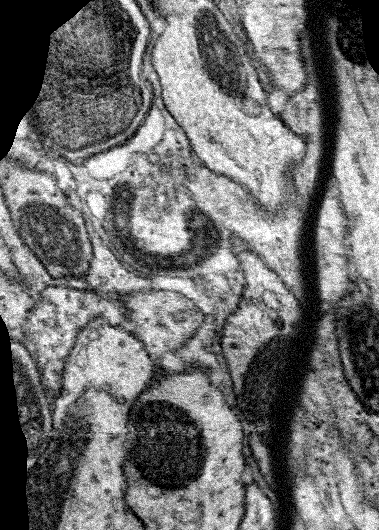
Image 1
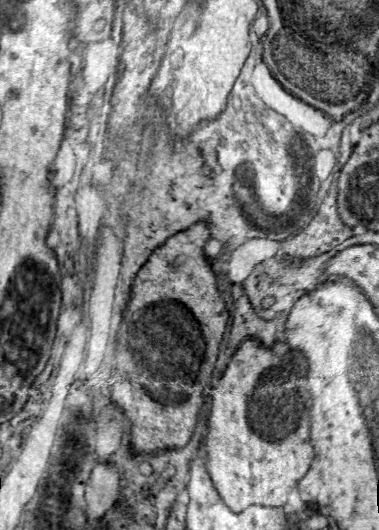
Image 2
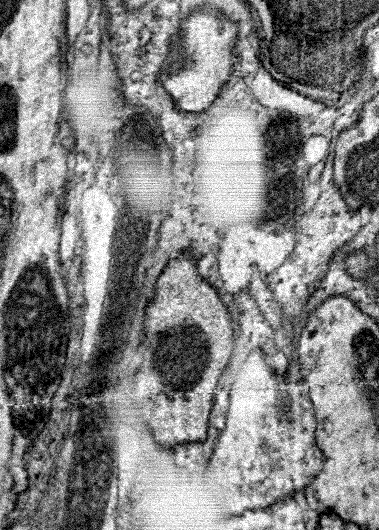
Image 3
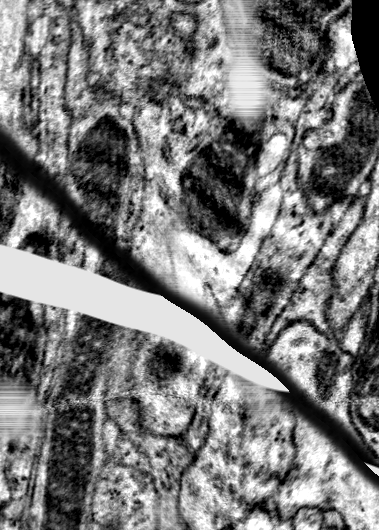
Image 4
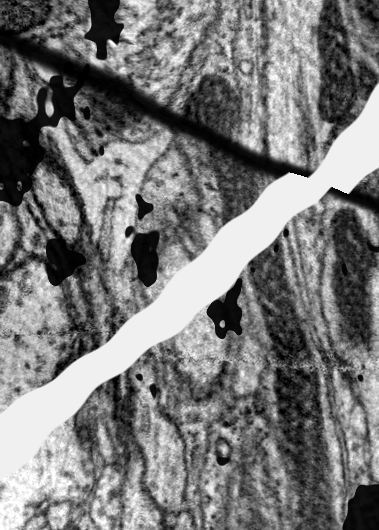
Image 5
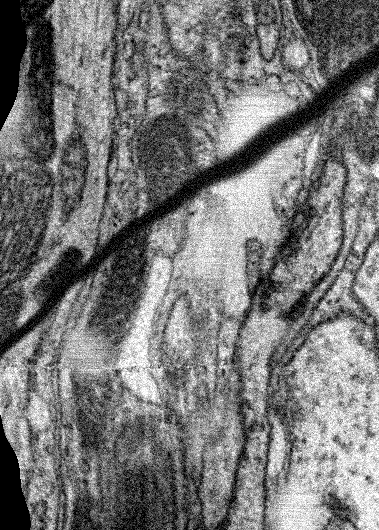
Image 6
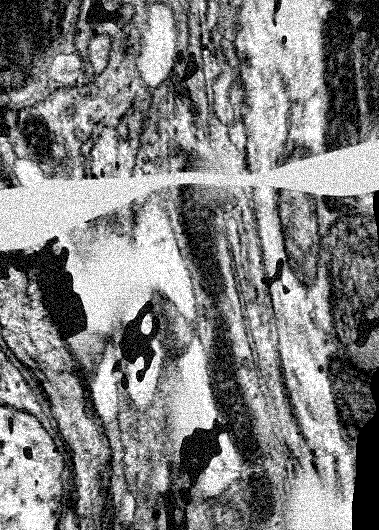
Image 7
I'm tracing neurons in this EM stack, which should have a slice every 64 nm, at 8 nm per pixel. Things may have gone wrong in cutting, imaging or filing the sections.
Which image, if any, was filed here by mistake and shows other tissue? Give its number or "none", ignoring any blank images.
none

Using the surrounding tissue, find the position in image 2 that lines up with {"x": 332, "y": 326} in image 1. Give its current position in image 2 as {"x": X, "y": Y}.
{"x": 57, "y": 296}

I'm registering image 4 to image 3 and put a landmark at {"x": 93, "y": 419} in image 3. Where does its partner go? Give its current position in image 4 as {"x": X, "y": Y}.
{"x": 72, "y": 423}

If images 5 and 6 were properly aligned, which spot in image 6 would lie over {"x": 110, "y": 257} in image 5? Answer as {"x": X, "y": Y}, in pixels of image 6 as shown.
{"x": 245, "y": 293}

